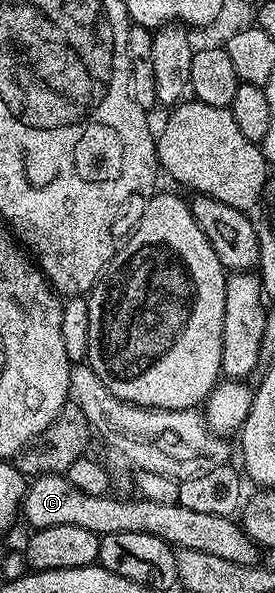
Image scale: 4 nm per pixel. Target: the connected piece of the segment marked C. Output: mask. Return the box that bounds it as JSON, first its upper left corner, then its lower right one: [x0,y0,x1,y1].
[20,472,259,565]

